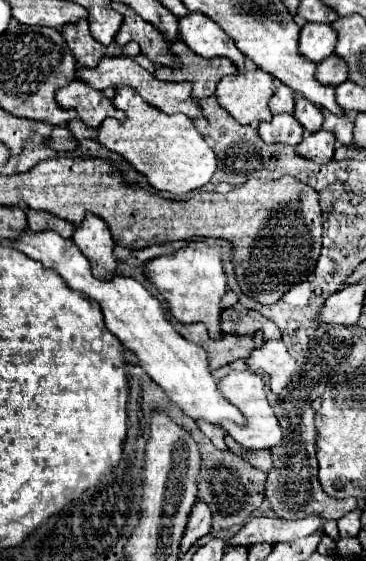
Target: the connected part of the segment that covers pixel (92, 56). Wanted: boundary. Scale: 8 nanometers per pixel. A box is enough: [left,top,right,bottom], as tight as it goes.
[60,19,140,67]

